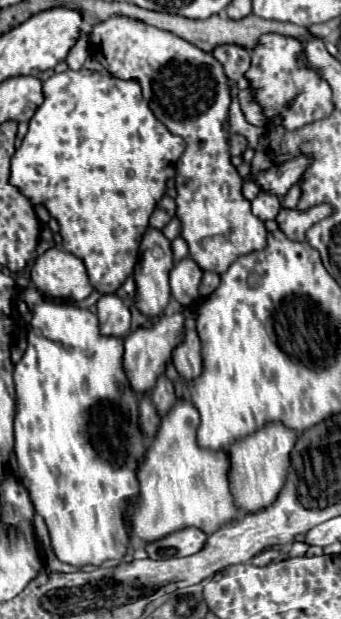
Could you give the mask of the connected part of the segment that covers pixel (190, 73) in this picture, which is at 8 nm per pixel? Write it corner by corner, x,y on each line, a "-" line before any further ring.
111,16
95,24
93,30
89,32
89,48
91,56
111,76
139,82
143,98
149,104
155,118
163,122
171,134
181,136
187,142
187,148
177,162
175,202
177,202
177,218
181,222
181,238
189,244
189,256
199,264
199,268
223,274
241,254
263,250
267,228
251,212
251,202
241,194
243,178
239,176
237,168
231,164
231,152
229,152
231,88
219,60
215,60
211,52
197,48
195,44
175,36
173,32
159,30
129,16

